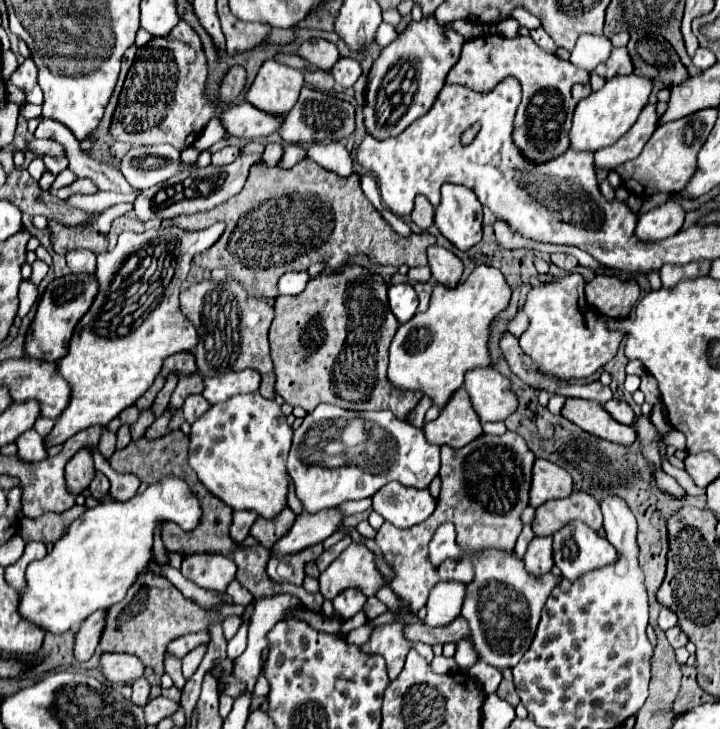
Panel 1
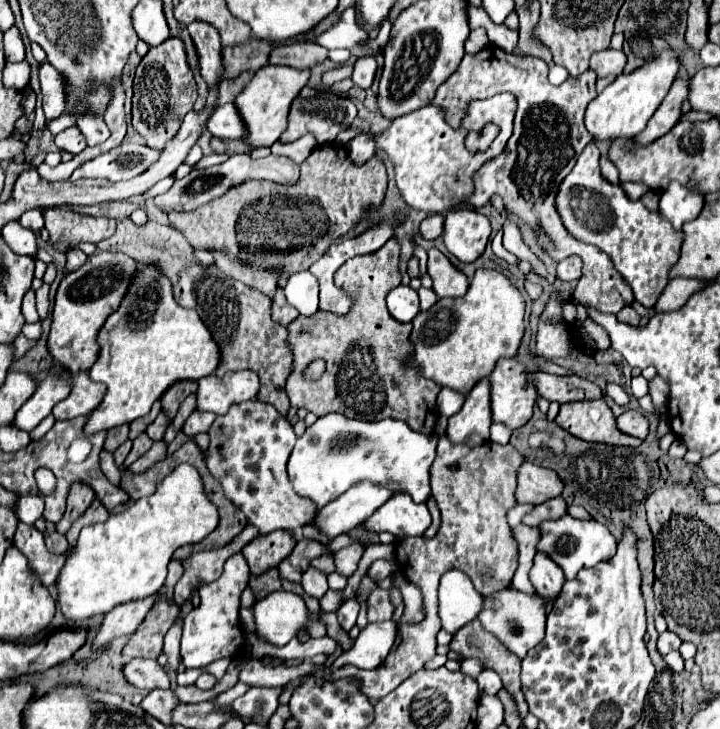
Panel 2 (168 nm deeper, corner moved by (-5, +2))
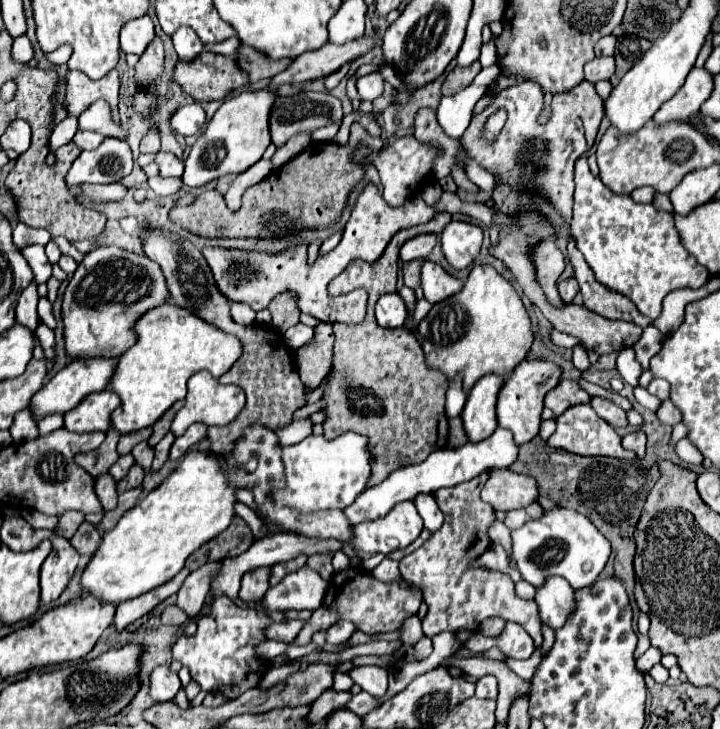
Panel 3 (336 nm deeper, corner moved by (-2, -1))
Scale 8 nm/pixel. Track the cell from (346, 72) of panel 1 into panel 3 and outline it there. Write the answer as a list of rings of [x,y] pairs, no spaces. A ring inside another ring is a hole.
[[[369,73],[357,79],[357,91],[361,95],[361,99],[369,99],[373,101],[375,97],[379,97],[383,93],[383,77],[381,73]]]

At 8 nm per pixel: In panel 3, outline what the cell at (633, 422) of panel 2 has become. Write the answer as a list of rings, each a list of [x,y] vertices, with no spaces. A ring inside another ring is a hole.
[[[635,429],[635,431],[627,433],[627,435],[623,435],[621,443],[623,443],[625,449],[635,451],[637,457],[645,455],[645,433],[643,433],[643,429]]]

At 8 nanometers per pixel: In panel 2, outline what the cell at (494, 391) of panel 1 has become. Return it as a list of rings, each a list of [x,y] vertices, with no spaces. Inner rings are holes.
[[[516,358],[498,360],[494,372],[490,374],[490,384],[492,384],[492,420],[494,422],[502,422],[510,430],[516,430],[516,428],[522,428],[532,418],[532,410],[534,410],[538,392],[536,392],[536,386],[532,382],[528,382],[528,374],[530,374],[530,370]]]

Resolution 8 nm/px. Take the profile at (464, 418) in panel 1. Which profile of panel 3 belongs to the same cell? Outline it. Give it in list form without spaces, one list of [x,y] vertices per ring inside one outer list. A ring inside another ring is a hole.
[[[485,375],[471,389],[465,409],[461,413],[463,429],[471,443],[483,441],[495,431],[497,427],[495,401],[497,401],[497,393],[503,381],[505,377],[501,375]]]

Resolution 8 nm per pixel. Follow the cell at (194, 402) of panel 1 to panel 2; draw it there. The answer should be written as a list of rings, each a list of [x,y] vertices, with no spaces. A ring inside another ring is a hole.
[[[194,410],[192,416],[186,420],[182,432],[184,432],[188,438],[194,438],[194,436],[200,434],[200,432],[206,432],[206,434],[208,434],[208,430],[210,430],[210,426],[212,426],[214,420],[216,420],[216,416],[214,416],[212,412],[198,412],[198,410]]]

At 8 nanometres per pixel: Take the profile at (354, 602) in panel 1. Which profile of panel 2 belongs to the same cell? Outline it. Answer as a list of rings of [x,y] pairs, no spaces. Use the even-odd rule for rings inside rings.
[[[350,598],[346,600],[338,610],[336,610],[336,616],[338,616],[338,622],[340,626],[350,632],[356,624],[356,618],[358,618],[358,612],[360,612],[360,606],[358,606],[358,600],[356,598]]]

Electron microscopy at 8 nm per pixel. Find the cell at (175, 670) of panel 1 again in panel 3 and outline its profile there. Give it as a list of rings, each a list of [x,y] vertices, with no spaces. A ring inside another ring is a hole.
[[[219,561],[205,563],[203,567],[189,573],[189,577],[183,581],[179,593],[177,593],[177,605],[189,615],[197,617],[199,611],[205,605],[205,599],[211,591],[211,579],[215,577],[215,571],[219,571]]]

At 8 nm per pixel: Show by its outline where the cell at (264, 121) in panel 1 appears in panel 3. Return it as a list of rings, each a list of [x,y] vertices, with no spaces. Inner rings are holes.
[[[199,103],[183,105],[171,117],[171,123],[173,123],[173,129],[183,137],[199,135],[199,133],[203,133],[203,125],[207,123],[207,115],[205,115],[205,109]]]

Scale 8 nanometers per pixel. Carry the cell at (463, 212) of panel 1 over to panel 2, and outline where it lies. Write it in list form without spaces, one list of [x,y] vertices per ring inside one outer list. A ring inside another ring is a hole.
[[[460,206],[446,214],[442,238],[452,256],[462,262],[474,262],[488,244],[490,222],[484,214]]]

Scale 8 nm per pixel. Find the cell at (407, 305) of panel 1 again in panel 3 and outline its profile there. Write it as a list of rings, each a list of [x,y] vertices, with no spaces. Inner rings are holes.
[[[399,293],[383,295],[375,305],[375,317],[381,327],[403,327],[407,321],[407,307]]]

